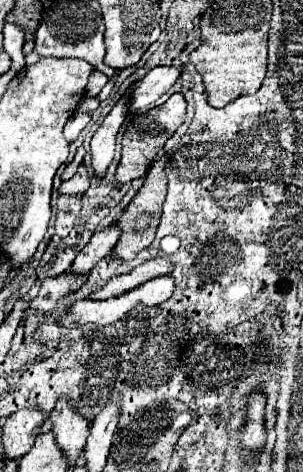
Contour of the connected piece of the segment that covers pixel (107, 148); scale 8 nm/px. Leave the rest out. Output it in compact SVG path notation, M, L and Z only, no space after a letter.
M124 95L114 107L112 111L106 115L106 119L102 121L102 125L98 127L98 131L92 137L92 167L98 175L102 175L108 165L114 159L114 141L116 141L116 133L120 129L120 125L124 123L124 119L128 117L128 101L130 97Z

